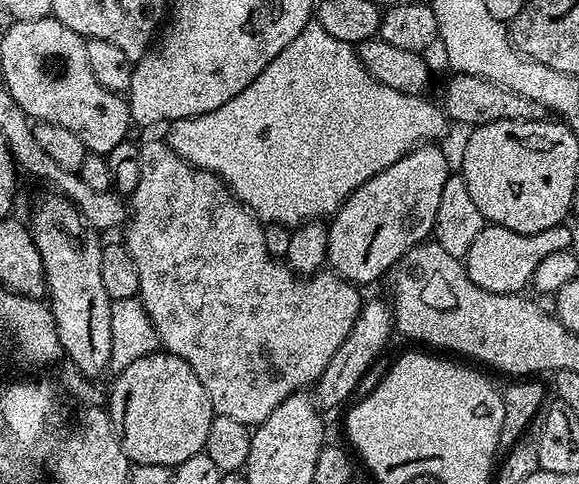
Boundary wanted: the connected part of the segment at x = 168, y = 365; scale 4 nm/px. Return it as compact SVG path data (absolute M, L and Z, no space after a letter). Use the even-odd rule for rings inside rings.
M157 351L134 359L130 367L119 370L116 382L112 385L112 394L108 397L106 409L111 414L113 426L118 430L122 451L132 465L167 465L175 467L186 463L194 455L204 452L206 435L210 435L210 423L213 419L212 404L206 395L206 387L198 383L198 375L178 355L167 351Z

